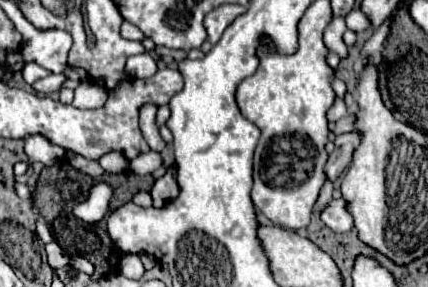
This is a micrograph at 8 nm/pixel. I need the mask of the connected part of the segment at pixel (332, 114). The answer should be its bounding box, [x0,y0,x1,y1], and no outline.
[327,97,347,121]

